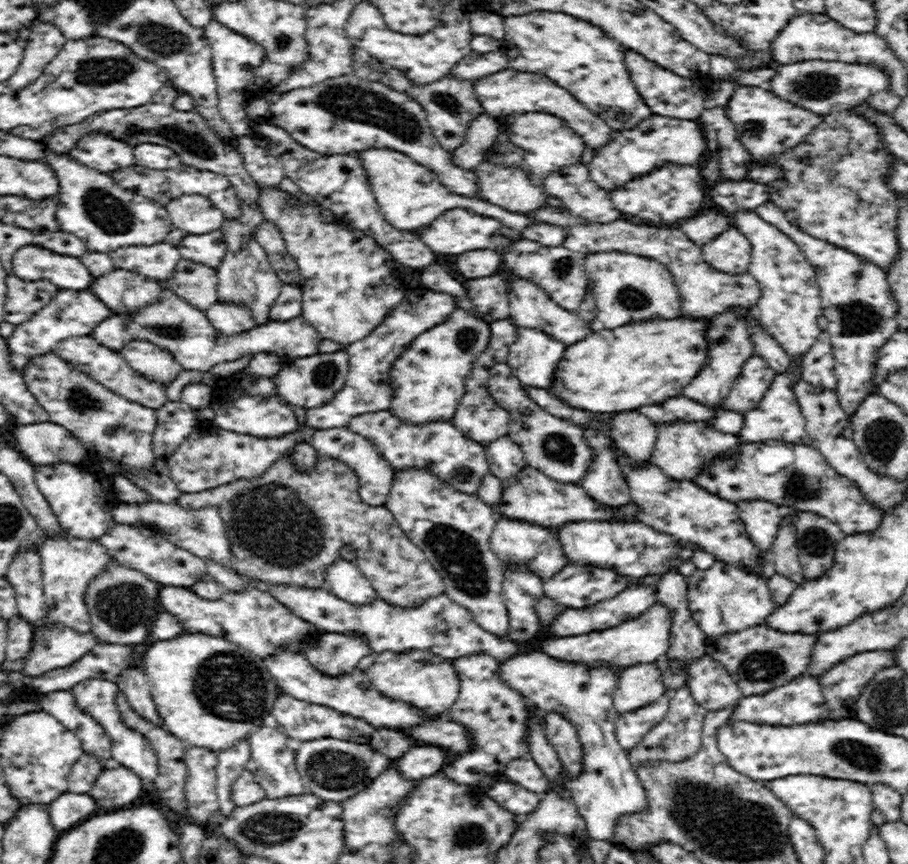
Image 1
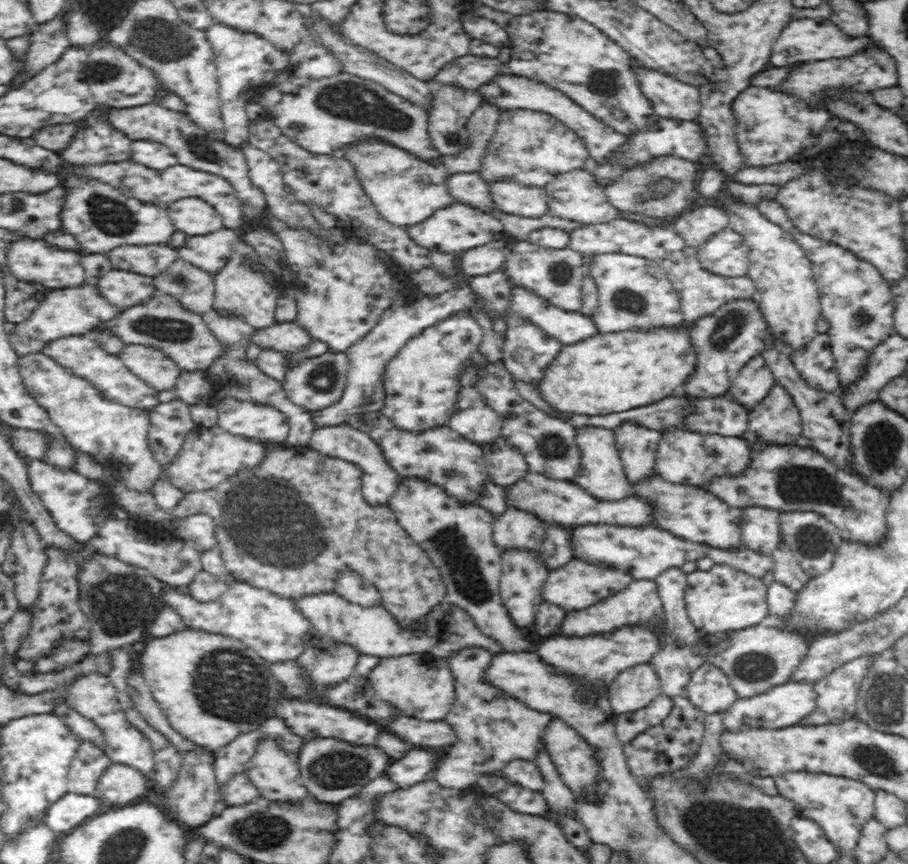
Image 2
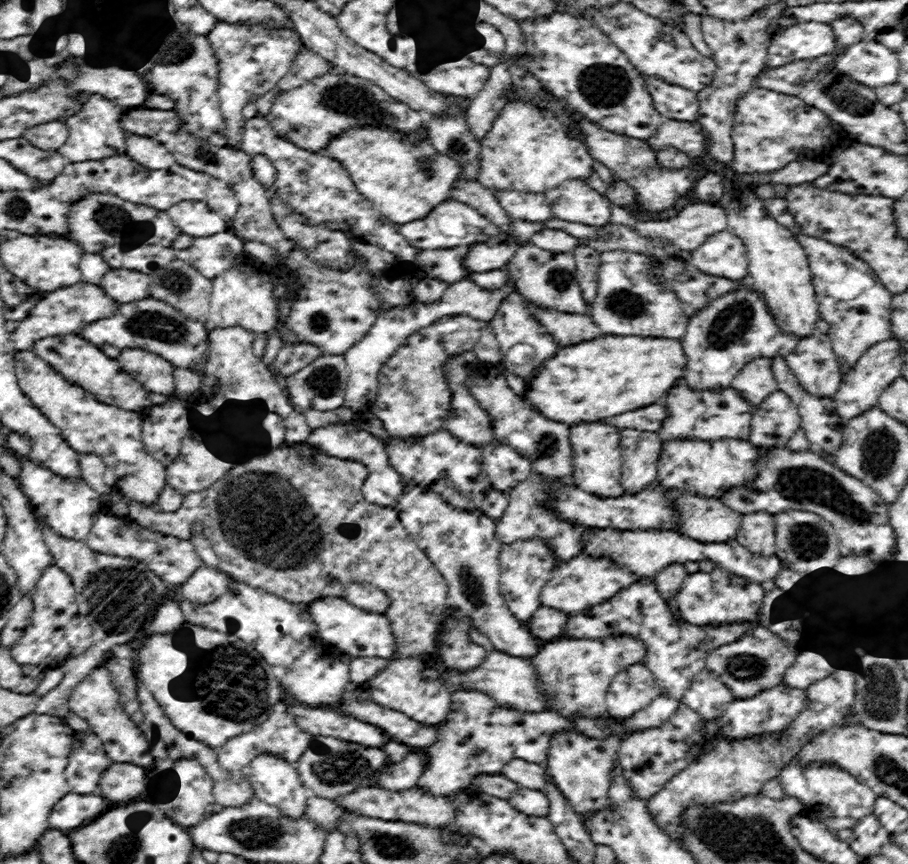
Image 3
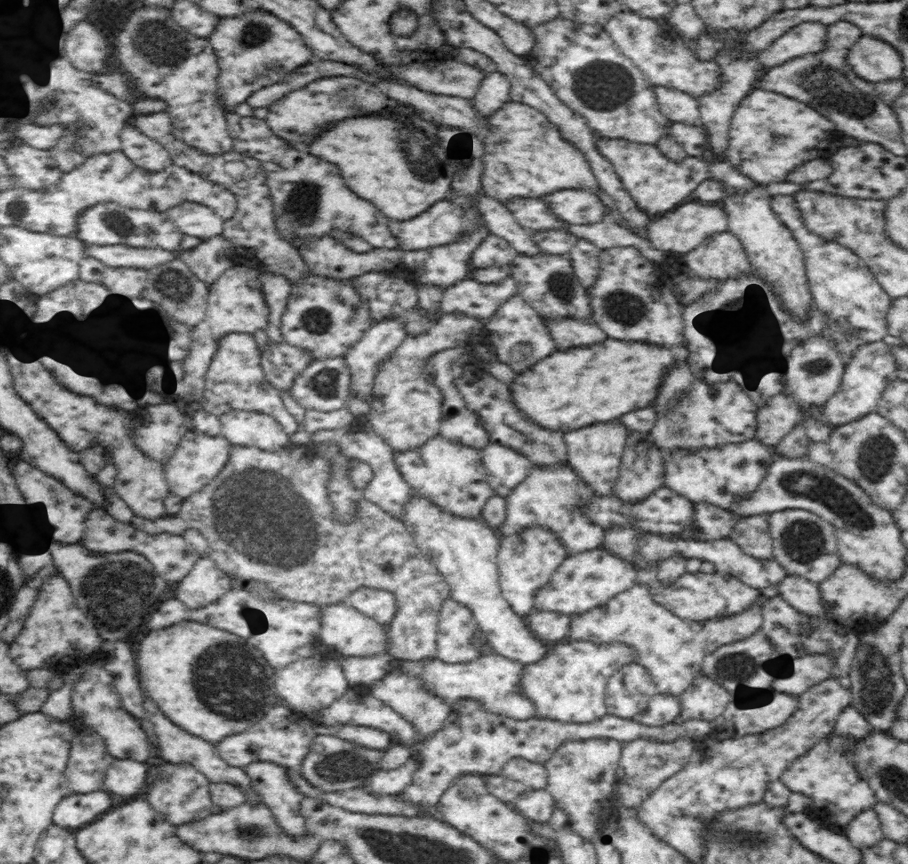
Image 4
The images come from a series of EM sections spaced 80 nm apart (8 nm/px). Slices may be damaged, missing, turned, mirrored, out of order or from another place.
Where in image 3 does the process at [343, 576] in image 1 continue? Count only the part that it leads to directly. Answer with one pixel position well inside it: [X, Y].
[366, 597]

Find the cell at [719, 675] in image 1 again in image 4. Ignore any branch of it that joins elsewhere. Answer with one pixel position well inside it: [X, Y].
[706, 700]

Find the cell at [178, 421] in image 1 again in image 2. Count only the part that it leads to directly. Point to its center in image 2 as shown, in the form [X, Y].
[171, 422]

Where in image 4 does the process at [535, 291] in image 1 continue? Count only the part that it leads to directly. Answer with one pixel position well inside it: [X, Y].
[568, 334]

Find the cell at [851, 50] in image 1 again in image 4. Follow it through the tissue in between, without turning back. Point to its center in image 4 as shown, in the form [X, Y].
[809, 38]

